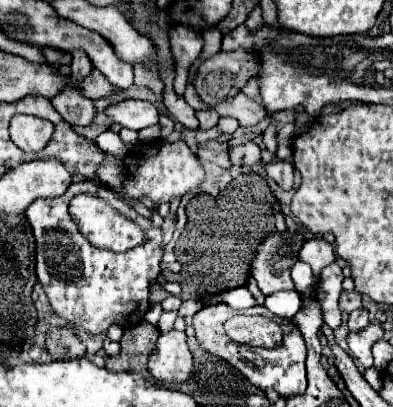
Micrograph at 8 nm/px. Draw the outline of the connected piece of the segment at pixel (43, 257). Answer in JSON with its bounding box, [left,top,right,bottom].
[26,181,162,335]

